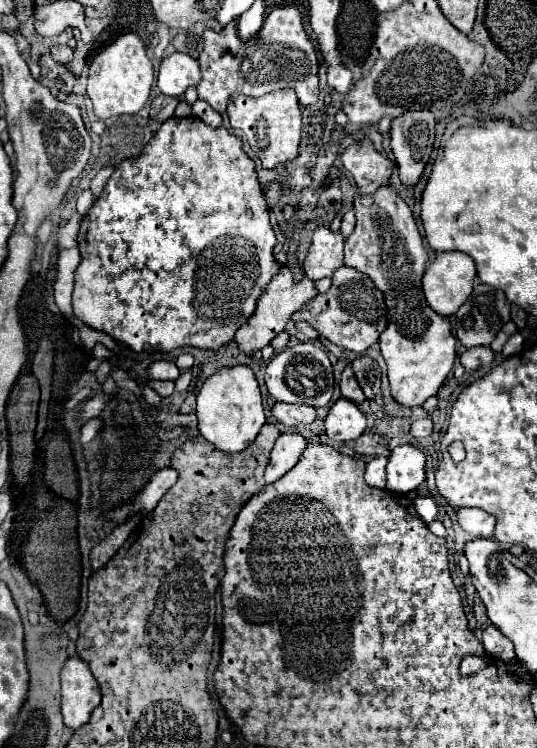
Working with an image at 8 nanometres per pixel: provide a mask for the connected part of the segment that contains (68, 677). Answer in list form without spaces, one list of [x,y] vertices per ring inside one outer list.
[[[71,657],[61,671],[61,713],[69,729],[77,731],[91,717],[91,711],[101,703],[99,685],[85,661]]]

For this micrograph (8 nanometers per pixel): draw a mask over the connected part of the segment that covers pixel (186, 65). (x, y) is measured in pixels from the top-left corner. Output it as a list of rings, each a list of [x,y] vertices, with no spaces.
[[[175,51],[173,55],[161,61],[159,75],[157,75],[157,87],[161,89],[163,95],[181,97],[185,89],[191,85],[197,85],[199,79],[201,79],[199,63],[193,57]]]

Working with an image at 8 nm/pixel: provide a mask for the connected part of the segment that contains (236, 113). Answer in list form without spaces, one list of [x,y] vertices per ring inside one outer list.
[[[281,89],[267,93],[263,97],[235,95],[227,103],[227,115],[233,129],[241,129],[247,135],[247,141],[253,153],[261,159],[265,169],[273,169],[279,163],[293,161],[299,153],[301,141],[301,107],[293,89]]]

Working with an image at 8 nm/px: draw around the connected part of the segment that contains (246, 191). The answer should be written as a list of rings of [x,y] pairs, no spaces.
[[[171,117],[165,121],[153,139],[145,145],[143,153],[133,159],[121,161],[113,175],[109,177],[103,193],[93,203],[89,213],[81,219],[79,229],[79,251],[81,263],[75,271],[75,291],[73,291],[73,313],[89,327],[111,335],[115,341],[125,343],[133,351],[161,351],[171,353],[181,347],[199,347],[199,349],[219,349],[223,343],[231,341],[235,331],[253,315],[259,295],[265,291],[267,283],[279,271],[279,263],[273,257],[275,233],[269,223],[269,207],[263,197],[261,185],[257,181],[255,163],[243,151],[243,143],[237,135],[229,133],[225,127],[209,127],[197,117]]]

